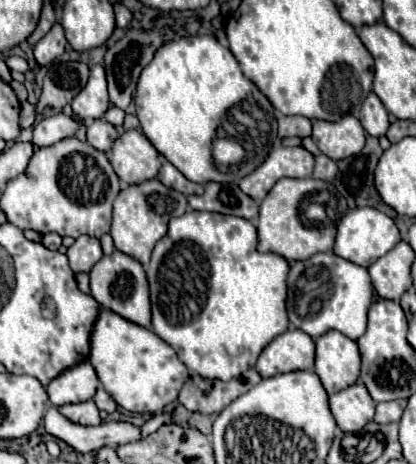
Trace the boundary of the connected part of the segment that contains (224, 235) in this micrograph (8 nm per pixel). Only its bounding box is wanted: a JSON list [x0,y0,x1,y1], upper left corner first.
[146,211,288,381]

